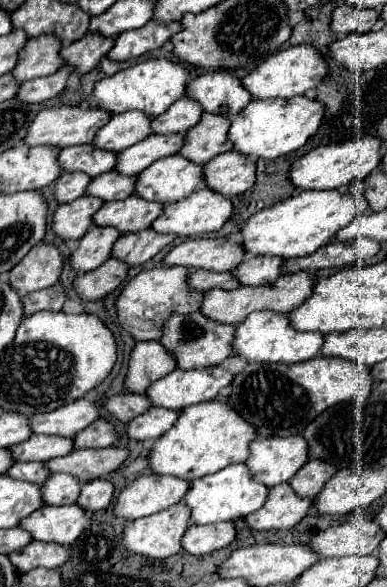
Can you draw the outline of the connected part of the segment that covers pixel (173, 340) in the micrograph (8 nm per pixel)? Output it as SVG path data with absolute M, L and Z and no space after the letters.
M188 313L188 315L170 315L162 325L162 339L160 343L168 347L168 353L176 361L176 369L188 371L188 369L204 369L212 365L220 365L230 353L230 341L232 341L234 325L222 325L216 323L202 313Z

